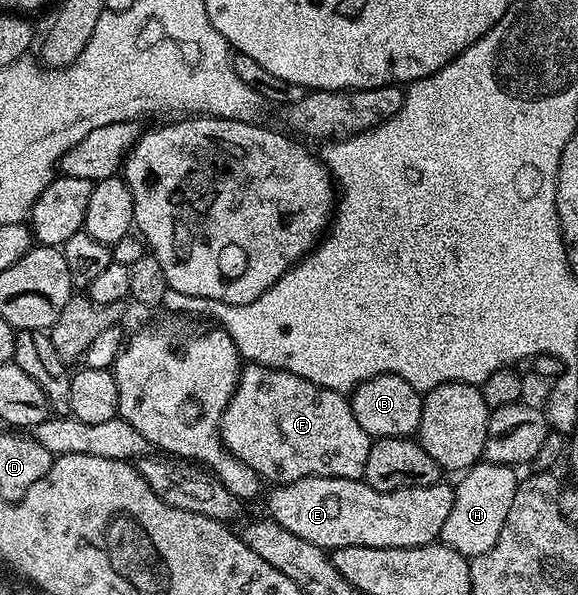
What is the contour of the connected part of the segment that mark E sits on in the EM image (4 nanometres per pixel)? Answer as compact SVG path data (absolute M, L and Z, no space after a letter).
M304 477L300 481L283 483L275 486L270 496L267 494L266 507L269 518L275 519L288 533L296 537L304 537L304 541L312 541L312 545L333 549L348 545L364 545L380 549L404 549L419 547L435 542L444 529L444 521L448 521L448 513L452 513L454 487L439 481L432 485L413 487L412 489L396 489L395 491L377 491L362 479L337 479L336 477Z

